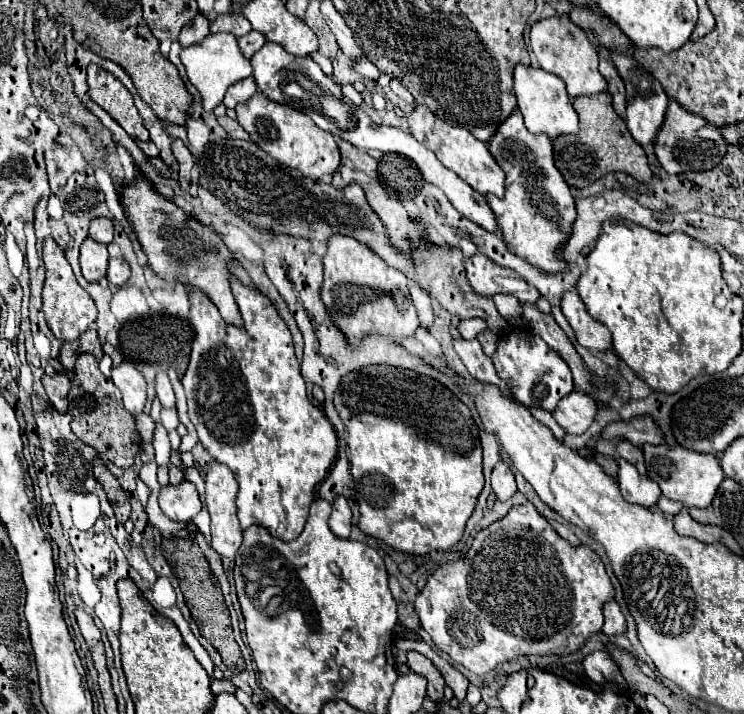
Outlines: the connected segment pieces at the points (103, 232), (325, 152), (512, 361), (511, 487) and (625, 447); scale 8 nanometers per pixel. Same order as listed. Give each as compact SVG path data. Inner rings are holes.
M95 218L89 226L89 236L101 244L113 242L113 222L109 218Z
M257 92L251 100L235 106L235 112L239 124L251 134L253 142L261 150L265 150L281 164L287 164L289 168L303 172L303 176L311 176L317 180L323 174L327 172L333 174L339 168L341 156L339 156L339 146L333 140L333 134L315 126L315 122L307 114L297 112L283 104L275 104L273 100L267 100L261 92Z
M511 328L499 336L493 364L499 378L507 382L515 400L523 406L539 406L553 412L557 402L573 390L573 378L567 362L553 352L541 336L535 336L527 328Z
M497 462L491 476L493 492L499 500L509 500L517 492L517 484L513 478L513 470L505 462Z
M623 440L617 444L617 456L631 462L633 466L637 466L637 470L647 476L647 466L645 466L645 456L643 456L643 450L633 446L629 440Z

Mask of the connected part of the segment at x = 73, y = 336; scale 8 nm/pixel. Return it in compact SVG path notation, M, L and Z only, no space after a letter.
M47 238L43 242L43 262L47 268L47 278L43 286L43 312L45 320L53 332L53 336L61 342L77 340L85 330L89 330L97 320L97 308L91 296L77 284L77 278L71 270L71 264L67 262L63 250L57 246L53 238Z

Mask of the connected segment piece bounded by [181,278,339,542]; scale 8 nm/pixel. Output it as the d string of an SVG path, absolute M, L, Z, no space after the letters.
M237 278L231 280L231 288L243 314L245 328L227 324L217 312L215 304L199 290L189 292L195 340L189 368L181 378L187 396L189 418L199 432L199 442L203 444L205 452L213 460L229 466L239 482L237 516L241 528L245 530L253 524L259 524L265 526L275 538L289 542L301 534L307 522L309 506L315 500L315 486L327 476L327 470L337 456L337 436L323 412L307 400L305 382L293 352L289 328L277 314L275 306L267 296L245 288Z

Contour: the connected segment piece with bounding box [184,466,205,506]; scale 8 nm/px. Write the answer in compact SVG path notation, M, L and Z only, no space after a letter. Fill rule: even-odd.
M194 466L188 467L184 472L184 476L186 480L195 484L199 492L201 502L205 506L205 482L203 478L200 476L198 470Z

